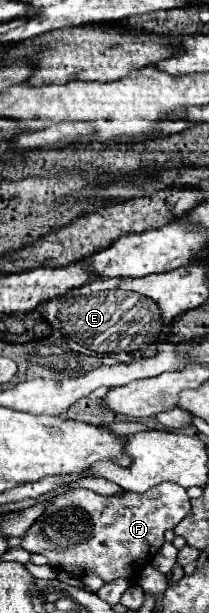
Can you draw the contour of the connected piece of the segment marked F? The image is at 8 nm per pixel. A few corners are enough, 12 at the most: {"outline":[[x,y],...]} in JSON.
{"outline":[[185,487],[55,497],[21,547],[135,581],[189,513]]}

